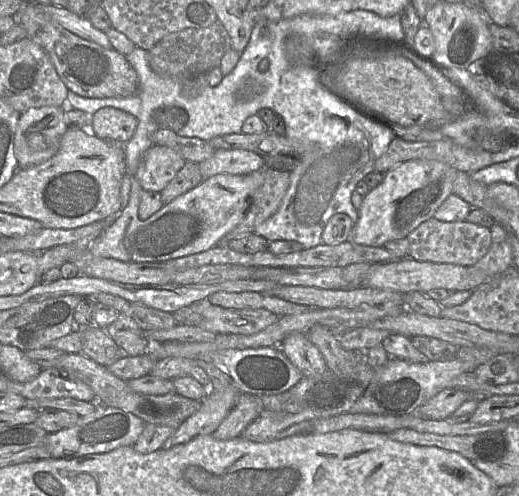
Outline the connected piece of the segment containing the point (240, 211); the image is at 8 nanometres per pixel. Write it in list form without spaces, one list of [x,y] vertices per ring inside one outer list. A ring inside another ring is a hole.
[[[266,169],[247,175],[217,174],[195,188],[162,206],[146,220],[140,220],[138,209],[142,187],[135,176],[131,179],[128,204],[120,217],[105,228],[88,250],[96,257],[122,262],[167,262],[209,250],[245,217],[257,190],[266,179]]]

